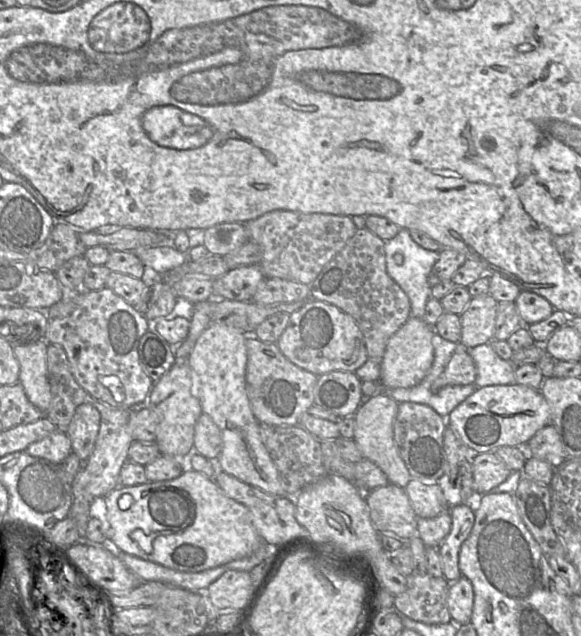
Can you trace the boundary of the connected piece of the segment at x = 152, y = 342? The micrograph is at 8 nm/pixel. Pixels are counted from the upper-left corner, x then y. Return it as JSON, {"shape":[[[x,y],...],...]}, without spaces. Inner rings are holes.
{"shape":[[[148,320],[148,331],[138,346],[139,360],[143,370],[157,383],[178,360],[175,347],[170,345],[156,331],[156,321]]]}

